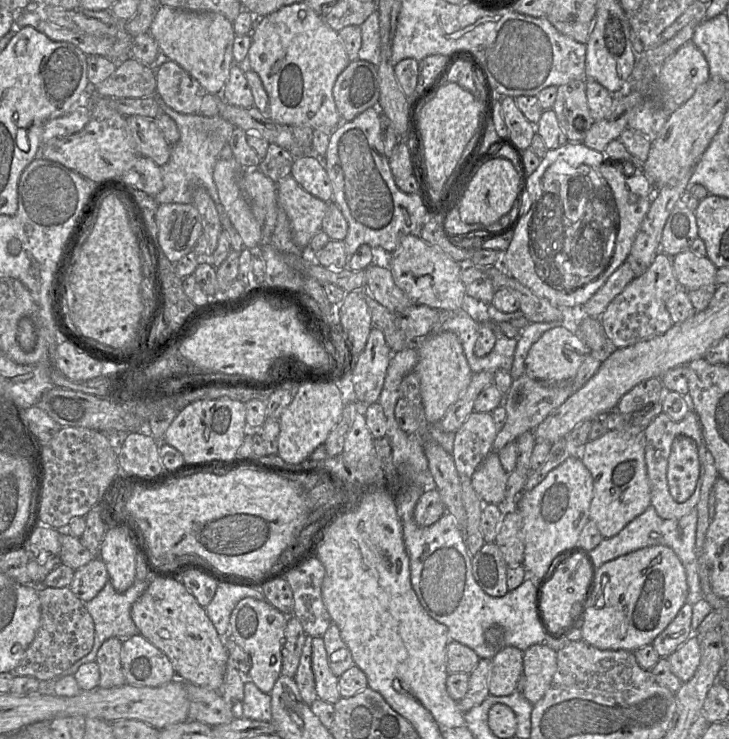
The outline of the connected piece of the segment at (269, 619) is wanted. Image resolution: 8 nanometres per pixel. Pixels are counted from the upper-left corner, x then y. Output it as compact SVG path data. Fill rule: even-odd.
M252 597L241 599L230 616L229 634L235 642L249 655L251 668L247 674L247 679L251 679L253 683L264 693L270 694L276 680L281 675L282 668L282 646L284 644L284 633L287 625L288 617L276 609L267 600L257 600Z

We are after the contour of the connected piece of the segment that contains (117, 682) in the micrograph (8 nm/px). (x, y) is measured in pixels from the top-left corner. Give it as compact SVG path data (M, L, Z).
M112 637L98 650L95 662L100 673L99 687L108 689L126 684L121 665L121 648L120 639Z

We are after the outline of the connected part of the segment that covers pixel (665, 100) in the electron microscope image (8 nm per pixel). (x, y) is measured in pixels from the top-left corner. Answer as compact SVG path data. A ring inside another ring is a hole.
M691 41L686 42L660 69L658 89L663 107L673 113L709 79L709 66L703 53Z

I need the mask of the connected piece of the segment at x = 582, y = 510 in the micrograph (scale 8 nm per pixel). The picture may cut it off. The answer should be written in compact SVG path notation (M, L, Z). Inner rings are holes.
M571 456L551 470L544 480L517 498L522 517L525 579L542 576L554 556L564 548L577 544L579 535L589 521L593 497L593 477L579 456Z

